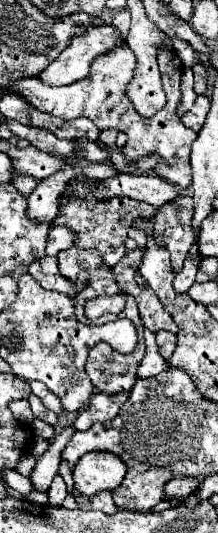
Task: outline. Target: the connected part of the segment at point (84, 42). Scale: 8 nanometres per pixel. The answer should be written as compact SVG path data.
M89 26L83 36L75 36L71 44L49 64L45 70L37 74L37 78L51 86L65 86L73 84L89 74L91 62L117 48L121 44L119 32L111 26Z

